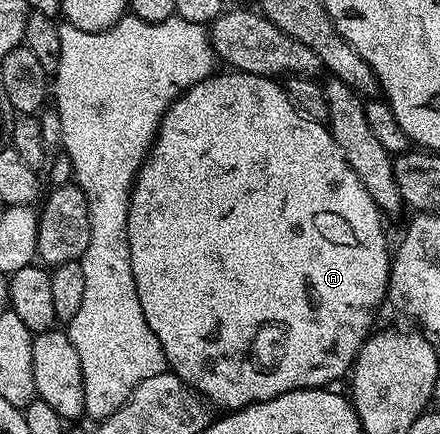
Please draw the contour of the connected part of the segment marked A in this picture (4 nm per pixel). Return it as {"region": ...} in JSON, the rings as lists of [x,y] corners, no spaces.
{"region":[[[233,69],[223,72],[223,75],[215,73],[192,85],[167,109],[158,126],[154,146],[147,153],[130,190],[128,249],[140,309],[144,309],[144,321],[148,321],[152,333],[156,333],[156,341],[160,341],[169,370],[180,376],[192,391],[198,392],[207,404],[215,408],[226,407],[222,409],[232,412],[289,391],[334,385],[345,371],[347,374],[372,334],[378,306],[387,298],[392,255],[389,250],[386,252],[383,212],[372,201],[368,189],[364,189],[360,177],[356,177],[356,169],[352,169],[344,153],[340,153],[340,145],[336,145],[329,126],[301,115],[286,96],[281,82],[265,75]]]}

